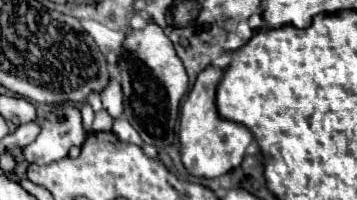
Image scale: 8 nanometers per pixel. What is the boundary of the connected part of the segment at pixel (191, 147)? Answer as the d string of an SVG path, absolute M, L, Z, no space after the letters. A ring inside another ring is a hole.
M208 66L204 68L196 84L192 86L186 102L182 104L180 110L180 142L182 142L182 162L186 170L194 176L204 176L204 178L216 178L222 174L228 174L234 170L244 154L248 144L254 140L252 132L232 120L226 120L218 114L216 110L216 88L224 76L224 68Z

